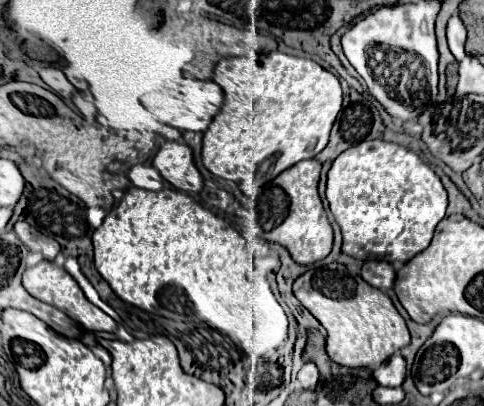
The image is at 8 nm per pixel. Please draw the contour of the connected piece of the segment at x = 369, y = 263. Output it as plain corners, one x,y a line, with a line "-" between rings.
366,260
362,266
362,278
378,290
390,290
396,280
396,270
386,260

